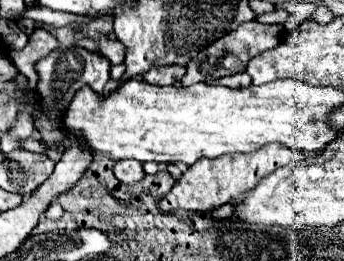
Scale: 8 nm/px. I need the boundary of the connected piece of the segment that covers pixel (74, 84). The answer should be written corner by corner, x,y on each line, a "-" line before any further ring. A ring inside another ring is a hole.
68,47
68,49
56,49
52,51
48,57
40,59
36,63
36,71
40,75
40,81
36,85
38,93
42,93
42,109
38,113
38,121
36,121
36,129
42,135
42,141
52,149
58,143
64,143
68,137
62,133
62,125
60,125
60,117
66,111
68,101
72,99
72,95
82,87
82,85
90,85
96,93
104,91
104,85
110,79
110,61
98,51
88,51
84,47

